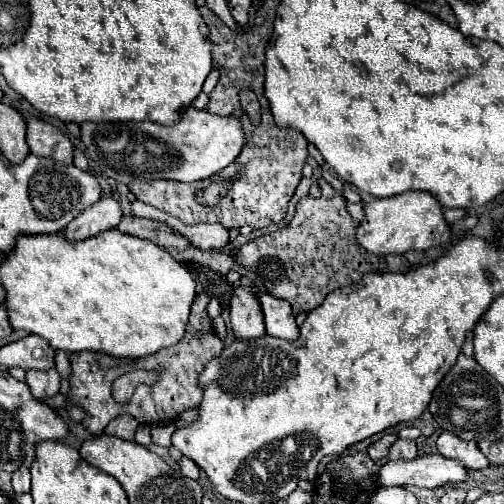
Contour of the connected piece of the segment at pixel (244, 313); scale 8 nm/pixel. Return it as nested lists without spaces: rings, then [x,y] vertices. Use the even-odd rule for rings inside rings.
[[[236,288],[230,302],[230,324],[236,338],[258,338],[266,334],[256,288]]]

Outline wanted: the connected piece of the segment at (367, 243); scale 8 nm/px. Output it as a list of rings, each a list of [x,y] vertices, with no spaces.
[[[406,192],[392,198],[376,198],[364,206],[364,220],[358,224],[356,242],[372,254],[406,254],[408,250],[428,250],[450,240],[442,206],[428,192]]]

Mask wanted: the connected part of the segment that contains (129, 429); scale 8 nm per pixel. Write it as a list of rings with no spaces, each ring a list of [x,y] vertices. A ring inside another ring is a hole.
[[[124,414],[124,416],[114,418],[104,432],[106,432],[108,436],[118,436],[118,438],[124,438],[124,440],[134,440],[136,426],[138,426],[138,422],[136,422],[132,416],[126,416],[126,414]]]

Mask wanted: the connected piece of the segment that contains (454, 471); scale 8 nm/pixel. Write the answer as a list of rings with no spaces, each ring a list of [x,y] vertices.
[[[442,454],[422,456],[414,460],[390,460],[378,472],[378,486],[422,486],[422,488],[440,488],[440,486],[458,486],[468,482],[468,468],[450,460]]]

